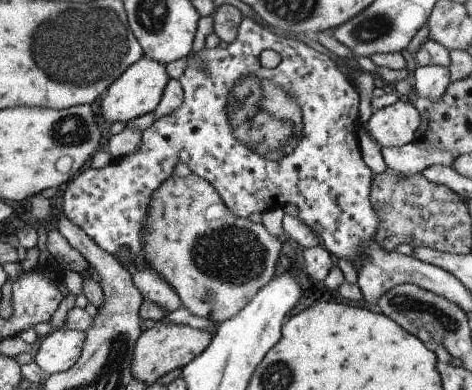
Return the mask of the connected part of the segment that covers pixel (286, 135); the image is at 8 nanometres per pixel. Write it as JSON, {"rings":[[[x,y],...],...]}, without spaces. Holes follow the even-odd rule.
{"rings":[[[242,18],[238,31],[235,35],[235,40],[225,46],[219,48],[217,45],[212,49],[203,47],[197,54],[189,60],[188,65],[184,68],[182,74],[177,78],[182,88],[182,105],[169,116],[156,120],[149,128],[146,128],[139,137],[139,144],[135,150],[127,156],[114,158],[110,163],[100,169],[91,169],[84,167],[81,172],[69,180],[65,194],[61,198],[61,210],[63,214],[77,226],[82,232],[88,236],[93,242],[108,252],[113,258],[119,246],[127,246],[131,255],[128,260],[118,262],[121,266],[126,266],[132,260],[134,254],[137,254],[142,249],[142,226],[144,225],[144,216],[149,202],[149,197],[152,192],[163,182],[169,175],[172,174],[176,164],[185,164],[190,172],[194,172],[197,176],[205,179],[216,190],[220,196],[223,205],[227,210],[231,211],[236,217],[247,218],[254,212],[261,214],[265,211],[282,209],[285,205],[293,205],[298,208],[298,219],[306,224],[312,231],[315,231],[320,238],[320,244],[326,248],[327,252],[333,256],[333,261],[336,262],[339,258],[349,260],[352,266],[358,271],[358,258],[360,257],[360,244],[363,241],[373,239],[374,232],[378,227],[378,218],[371,208],[369,202],[370,193],[370,170],[363,162],[361,151],[358,147],[358,132],[362,128],[362,122],[359,121],[359,95],[355,88],[345,75],[339,71],[338,66],[327,57],[325,54],[314,50],[307,44],[298,39],[291,39],[272,34],[259,23],[249,19]],[[261,50],[273,50],[279,54],[279,63],[272,69],[266,69],[259,64],[259,52]]]}

